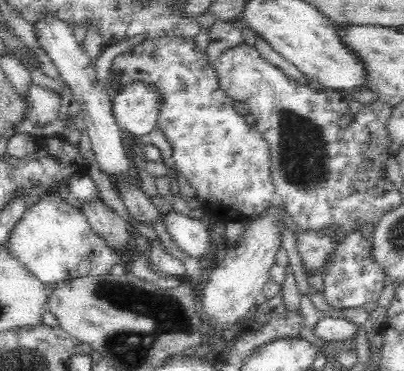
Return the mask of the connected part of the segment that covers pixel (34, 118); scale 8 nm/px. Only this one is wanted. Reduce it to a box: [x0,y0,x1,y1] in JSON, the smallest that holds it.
[25,83,61,127]

